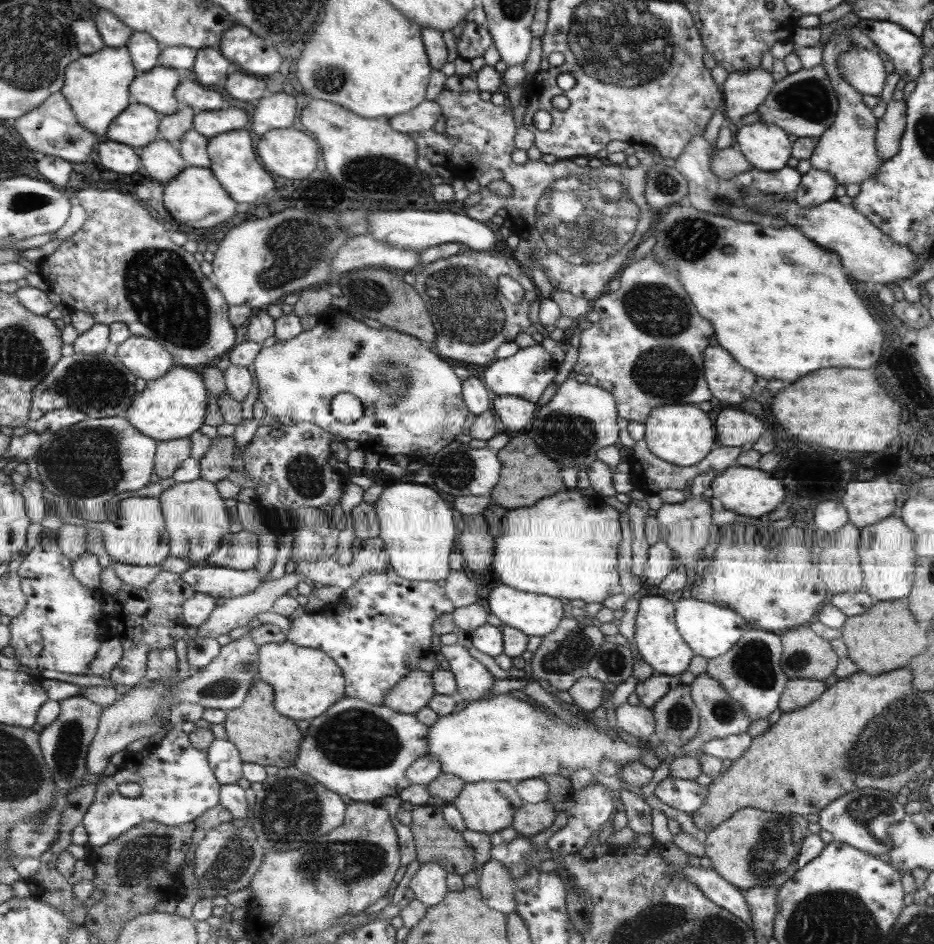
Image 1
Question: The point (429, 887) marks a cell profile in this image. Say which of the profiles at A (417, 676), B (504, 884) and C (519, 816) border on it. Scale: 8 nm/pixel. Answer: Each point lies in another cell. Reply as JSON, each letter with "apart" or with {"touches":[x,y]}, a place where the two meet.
{"A":"apart","B":"apart","C":"apart"}

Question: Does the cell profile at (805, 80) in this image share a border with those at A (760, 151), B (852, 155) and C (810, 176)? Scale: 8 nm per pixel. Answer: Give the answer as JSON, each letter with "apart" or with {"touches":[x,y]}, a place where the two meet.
{"A":{"touches":[774,124]},"B":{"touches":[834,95]},"C":"apart"}

